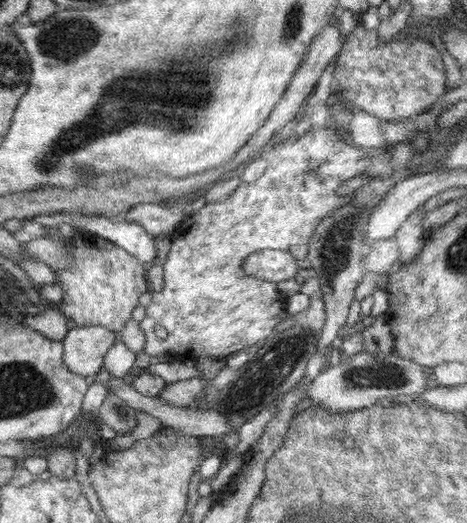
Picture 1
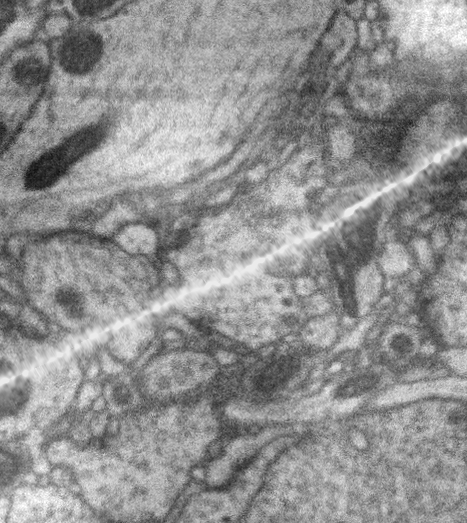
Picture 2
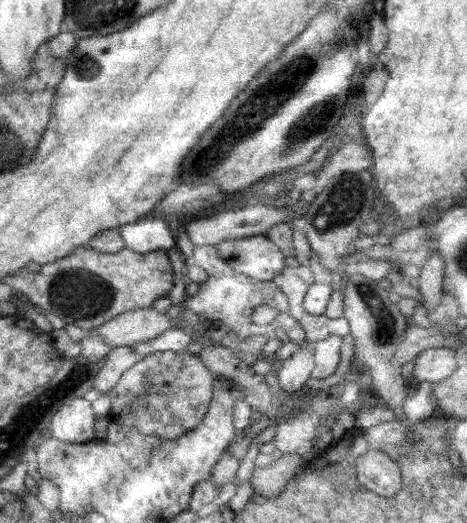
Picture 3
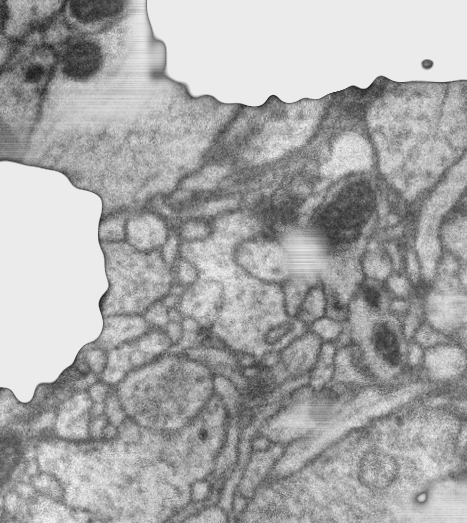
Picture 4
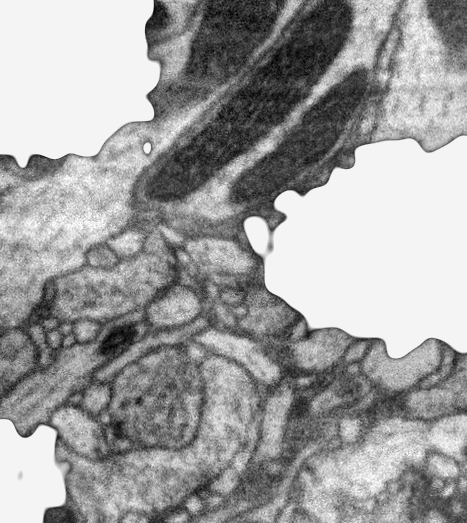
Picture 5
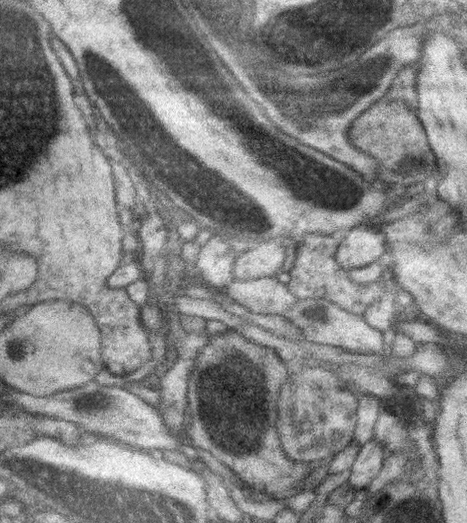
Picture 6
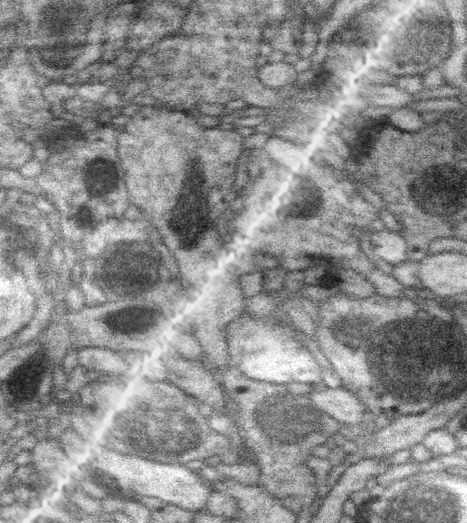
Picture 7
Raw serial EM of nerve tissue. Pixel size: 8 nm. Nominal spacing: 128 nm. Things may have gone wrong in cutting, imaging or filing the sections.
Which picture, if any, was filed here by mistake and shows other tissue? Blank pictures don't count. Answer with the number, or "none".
7

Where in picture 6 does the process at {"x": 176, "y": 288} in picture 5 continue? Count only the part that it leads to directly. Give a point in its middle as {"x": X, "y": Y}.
{"x": 263, "y": 295}

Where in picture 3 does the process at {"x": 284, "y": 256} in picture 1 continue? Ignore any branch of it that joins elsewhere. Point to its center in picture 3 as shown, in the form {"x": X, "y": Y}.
{"x": 257, "y": 257}

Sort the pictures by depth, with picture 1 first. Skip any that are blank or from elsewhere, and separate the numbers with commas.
1, 2, 4, 3, 5, 6

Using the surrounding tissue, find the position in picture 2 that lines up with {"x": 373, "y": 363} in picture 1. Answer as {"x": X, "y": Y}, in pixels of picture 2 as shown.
{"x": 397, "y": 359}

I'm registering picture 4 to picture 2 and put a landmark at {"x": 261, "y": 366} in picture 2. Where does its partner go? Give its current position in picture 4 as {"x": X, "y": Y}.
{"x": 255, "y": 378}

